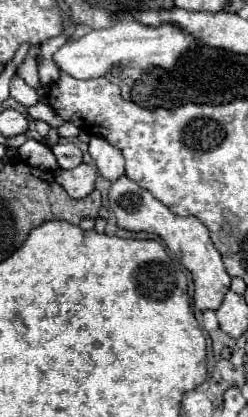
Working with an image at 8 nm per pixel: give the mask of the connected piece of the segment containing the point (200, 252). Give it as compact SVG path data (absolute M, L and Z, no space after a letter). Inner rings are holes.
M126 175L112 183L108 197L110 197L110 209L114 211L118 227L122 227L126 231L154 233L164 239L164 243L168 245L168 249L174 255L172 259L178 259L178 263L182 265L182 271L188 277L187 293L189 296L194 294L194 304L193 297L190 297L191 308L200 309L200 311L218 309L226 291L230 289L230 275L224 269L224 263L222 263L218 249L210 241L208 229L194 215L188 215L188 217L174 215L166 205L162 205L158 199L154 199L146 189L142 189L138 183L128 179ZM192 279L194 279L194 283Z

